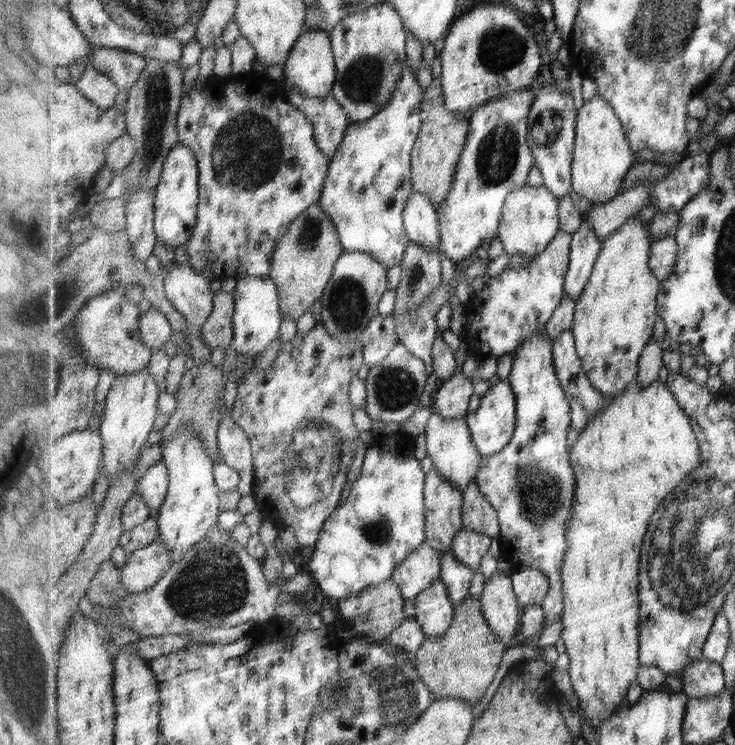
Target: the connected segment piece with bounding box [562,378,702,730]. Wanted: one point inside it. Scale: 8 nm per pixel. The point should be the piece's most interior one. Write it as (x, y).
(631, 457)

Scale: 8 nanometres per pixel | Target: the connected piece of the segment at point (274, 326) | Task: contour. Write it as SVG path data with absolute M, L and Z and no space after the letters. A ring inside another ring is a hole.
M248 277L236 280L233 293L236 310L232 343L238 354L257 357L277 340L277 336L280 336L280 328L284 319L278 293L277 285L270 277Z

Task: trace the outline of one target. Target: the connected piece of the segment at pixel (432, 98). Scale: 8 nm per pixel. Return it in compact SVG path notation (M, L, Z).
M436 73L424 94L423 124L412 153L412 183L414 190L426 194L439 210L451 192L459 159L470 132L470 119L469 116L459 116L446 107L440 73Z

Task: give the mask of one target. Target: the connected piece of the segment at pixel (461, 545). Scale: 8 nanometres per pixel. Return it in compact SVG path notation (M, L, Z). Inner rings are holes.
M463 526L458 536L454 538L454 545L451 549L460 562L477 572L485 554L489 554L491 542L493 540L490 536L465 529Z

